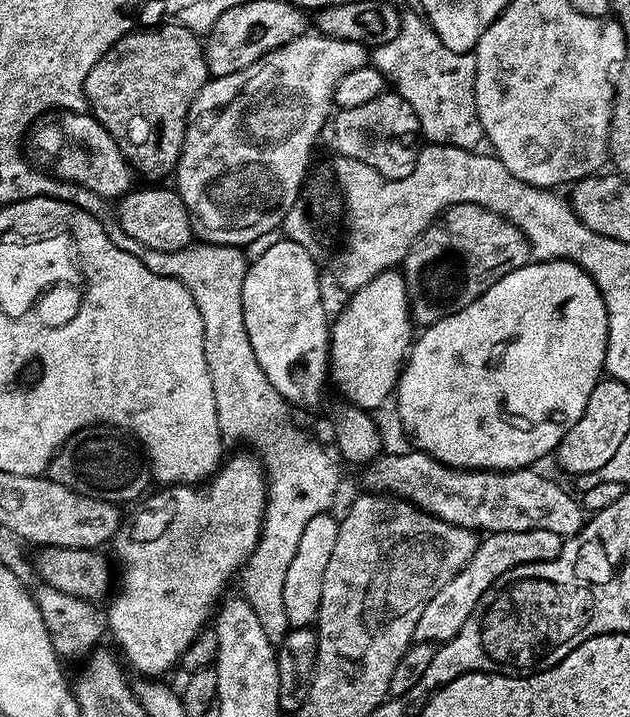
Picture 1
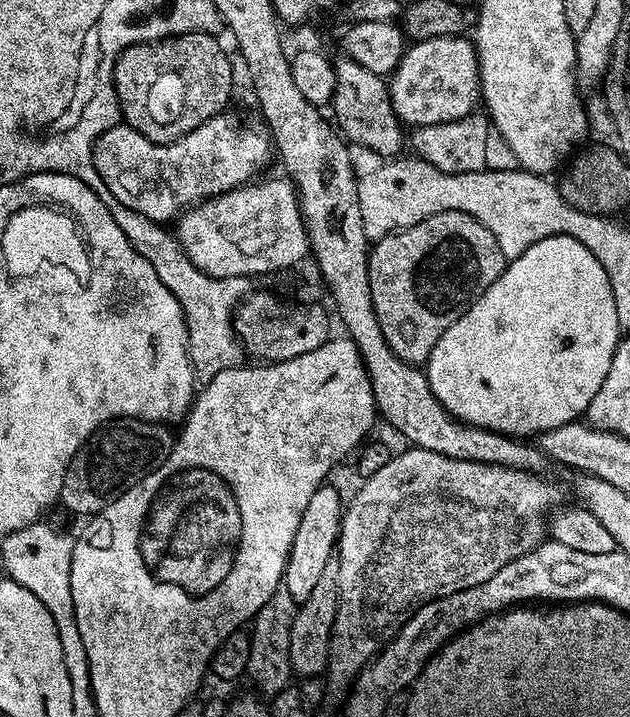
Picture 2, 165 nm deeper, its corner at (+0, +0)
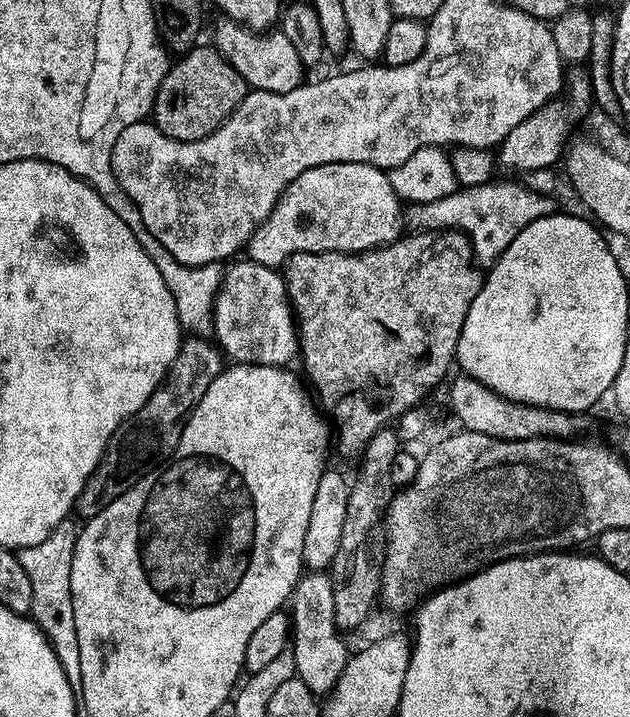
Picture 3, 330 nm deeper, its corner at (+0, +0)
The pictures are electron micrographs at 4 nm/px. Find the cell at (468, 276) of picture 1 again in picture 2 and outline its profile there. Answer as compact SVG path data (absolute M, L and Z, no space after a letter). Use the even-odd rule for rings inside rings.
M446 210L371 245L368 282L382 334L407 364L427 365L432 348L446 330L506 267L498 238L465 212Z

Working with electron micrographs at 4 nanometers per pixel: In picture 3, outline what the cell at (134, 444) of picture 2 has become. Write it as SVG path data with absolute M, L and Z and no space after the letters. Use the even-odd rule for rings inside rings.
M193 335L181 339L178 354L154 394L150 394L148 401L114 430L94 474L90 474L82 494L78 494L74 509L77 517L96 516L106 510L114 498L126 494L126 490L135 486L147 472L160 467L172 455L182 438L189 414L198 402L202 402L202 394L210 390L210 382L218 378L222 370L220 360L221 349L211 339Z

